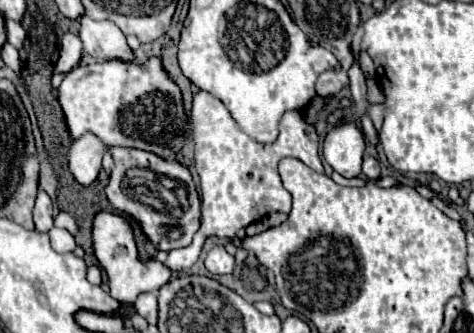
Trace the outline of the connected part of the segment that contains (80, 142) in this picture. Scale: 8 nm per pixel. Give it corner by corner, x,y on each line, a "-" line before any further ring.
84,133
73,141
67,153
68,167
80,185
84,185
84,169
102,169
102,155
107,149
94,133

